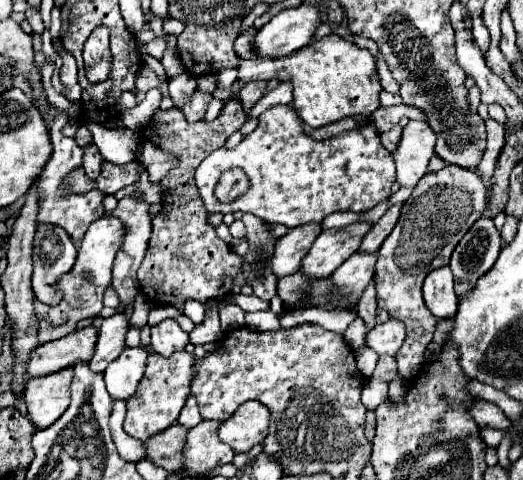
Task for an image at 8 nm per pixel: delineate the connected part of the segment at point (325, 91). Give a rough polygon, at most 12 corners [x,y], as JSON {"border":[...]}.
{"border":[[330,34],[284,58],[238,56],[240,87],[292,80],[312,128],[370,116],[382,90],[368,50]]}

